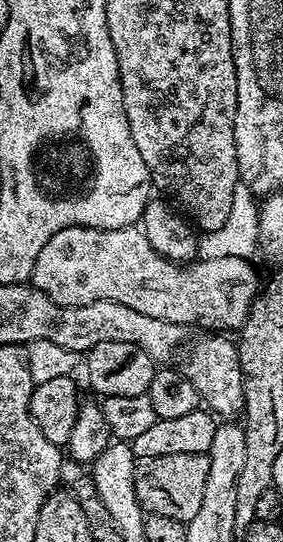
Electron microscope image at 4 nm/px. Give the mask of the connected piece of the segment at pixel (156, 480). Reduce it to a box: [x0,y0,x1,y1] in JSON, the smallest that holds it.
[134,454,210,523]

